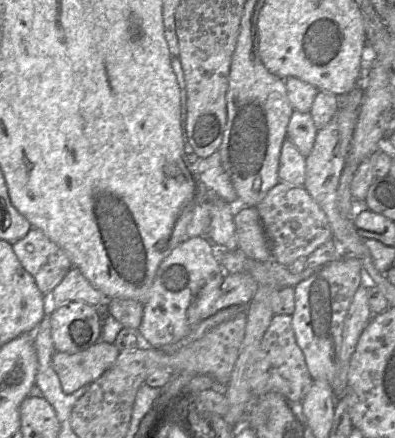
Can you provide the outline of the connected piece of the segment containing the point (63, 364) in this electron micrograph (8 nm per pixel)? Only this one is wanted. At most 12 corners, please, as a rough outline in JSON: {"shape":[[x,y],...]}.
{"shape":[[98,341],[78,353],[55,351],[52,366],[71,394],[100,378],[119,353]]}

